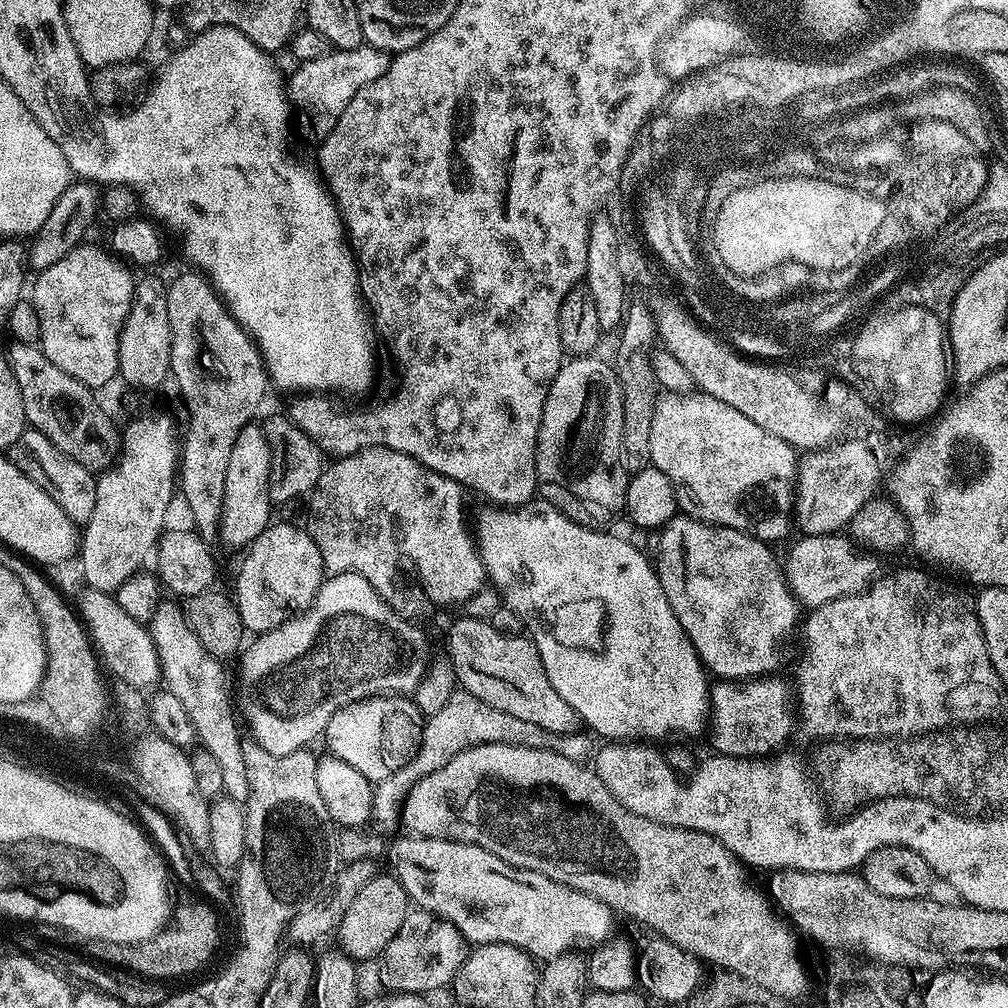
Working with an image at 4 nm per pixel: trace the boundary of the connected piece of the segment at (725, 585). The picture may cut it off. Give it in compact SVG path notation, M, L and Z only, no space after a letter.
M678 514L672 521L665 524L659 529L660 549L654 555L654 567L658 578L662 582L662 590L666 594L666 598L670 602L670 610L674 610L674 618L678 618L678 622L682 626L682 630L690 638L690 642L694 646L694 650L700 656L700 662L705 669L713 677L722 680L755 680L759 677L766 676L777 671L776 669L776 647L780 644L780 639L787 634L788 631L795 629L798 624L798 616L796 620L796 611L798 605L792 597L792 592L788 589L788 584L784 581L781 565L772 557L772 552L767 543L763 540L757 540L748 535L747 532L739 532L733 528L717 528L714 524L704 524L700 520L695 520L693 516Z

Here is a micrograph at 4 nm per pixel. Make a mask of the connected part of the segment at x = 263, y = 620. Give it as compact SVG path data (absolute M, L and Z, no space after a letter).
M269 523L268 528L262 530L262 534L258 534L258 538L254 538L254 542L248 545L243 553L245 556L240 564L240 573L236 576L236 592L234 591L236 609L245 629L252 634L269 632L270 629L286 622L289 616L299 614L305 608L309 608L312 599L318 594L321 584L326 579L322 554L314 538L310 538L308 531L303 527L295 528L292 524L276 523Z

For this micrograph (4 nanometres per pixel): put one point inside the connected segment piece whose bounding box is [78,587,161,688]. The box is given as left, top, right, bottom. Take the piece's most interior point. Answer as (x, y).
(123, 645)

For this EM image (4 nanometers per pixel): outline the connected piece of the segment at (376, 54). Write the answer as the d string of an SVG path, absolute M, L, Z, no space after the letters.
M361 46L350 50L329 50L322 58L303 61L300 69L287 77L291 103L297 109L305 108L310 115L316 116L317 130L320 134L326 134L336 125L338 118L342 118L342 110L350 106L350 98L354 98L362 86L374 82L374 78L382 78L389 63L389 53L378 48Z

